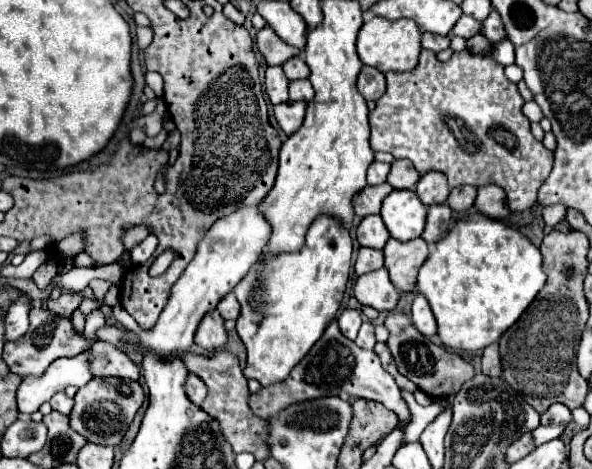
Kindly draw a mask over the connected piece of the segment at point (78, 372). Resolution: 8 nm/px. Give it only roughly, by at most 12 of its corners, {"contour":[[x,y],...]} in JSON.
{"contour":[[86,353],[54,361],[40,377],[22,377],[16,403],[34,413],[68,385],[92,375]]}

